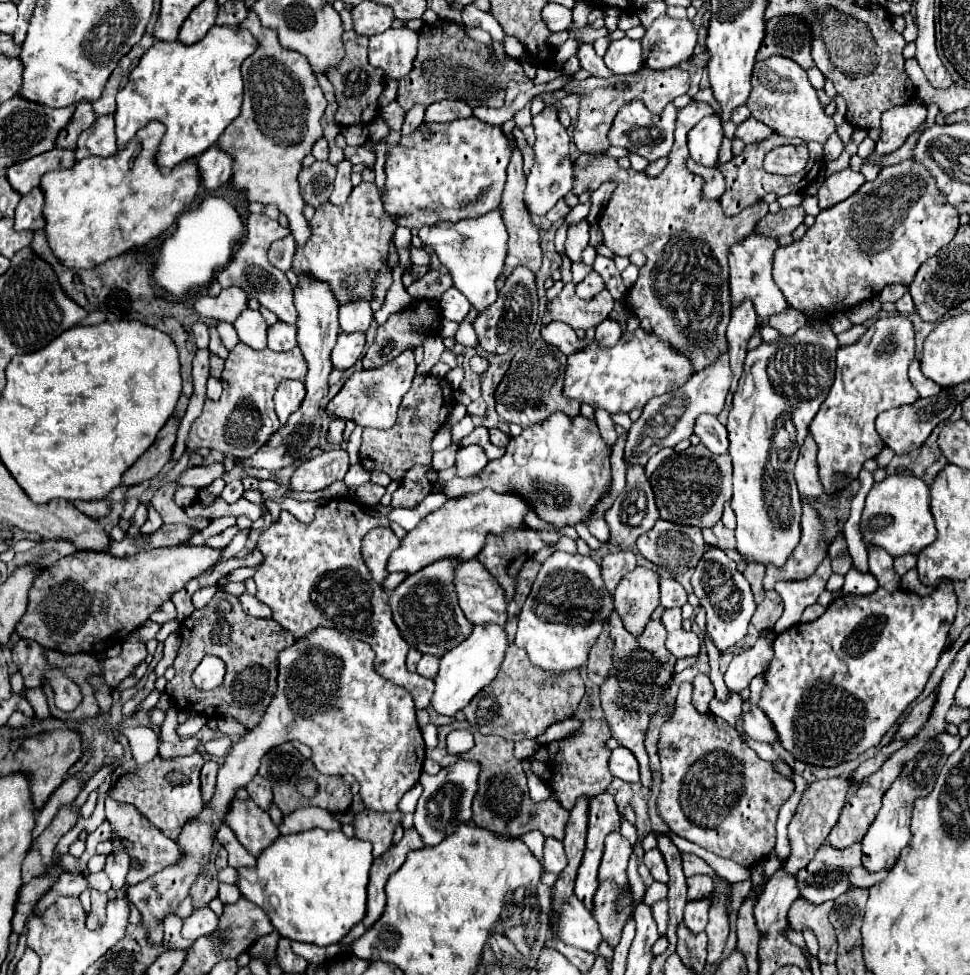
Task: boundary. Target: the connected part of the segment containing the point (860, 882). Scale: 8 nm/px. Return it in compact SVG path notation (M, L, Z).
M857 867L857 869L853 869L853 873L849 873L849 879L851 879L851 883L853 883L855 887L865 887L865 889L869 889L869 887L875 885L877 881L881 881L885 875L887 875L885 869L883 869L881 873L865 873L865 869Z

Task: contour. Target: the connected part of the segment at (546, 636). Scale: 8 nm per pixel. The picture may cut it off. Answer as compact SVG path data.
M555 551L543 565L521 609L515 645L527 651L533 665L557 673L579 669L587 663L589 649L597 641L605 617L613 611L613 599L605 593L599 565L589 555Z

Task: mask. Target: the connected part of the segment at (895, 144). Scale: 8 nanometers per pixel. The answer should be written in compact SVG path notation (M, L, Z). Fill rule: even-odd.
M909 101L883 113L881 137L877 141L875 151L879 155L889 155L897 151L905 143L905 139L925 123L925 117L927 117L925 105L919 105L915 101Z

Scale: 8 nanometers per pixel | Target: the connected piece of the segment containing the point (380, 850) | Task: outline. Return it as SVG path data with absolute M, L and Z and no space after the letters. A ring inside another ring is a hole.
M363 811L355 815L355 837L365 839L373 845L373 855L381 857L391 847L391 837L401 819L401 813L379 813L379 811Z

